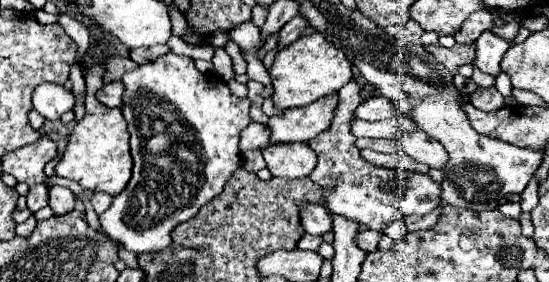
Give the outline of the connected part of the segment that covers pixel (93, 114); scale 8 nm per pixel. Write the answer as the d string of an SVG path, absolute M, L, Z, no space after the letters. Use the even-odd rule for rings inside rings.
M96 40L94 52L84 52L84 80L86 80L86 114L82 122L78 122L70 134L68 146L64 150L62 160L56 166L56 174L78 182L82 188L92 192L106 192L110 196L118 196L132 178L132 156L130 156L130 134L128 124L122 116L122 110L108 108L96 100L96 92L104 86L104 64L108 58L112 42ZM88 58L92 66L88 66Z

